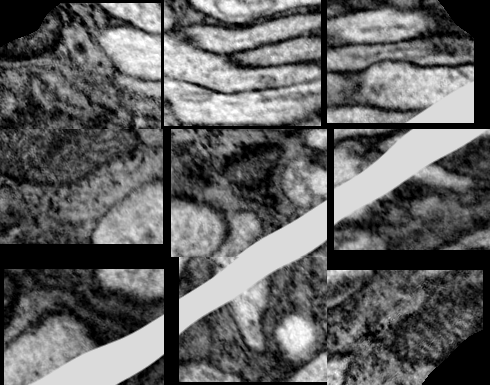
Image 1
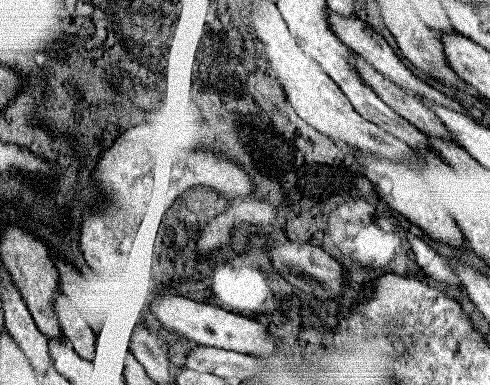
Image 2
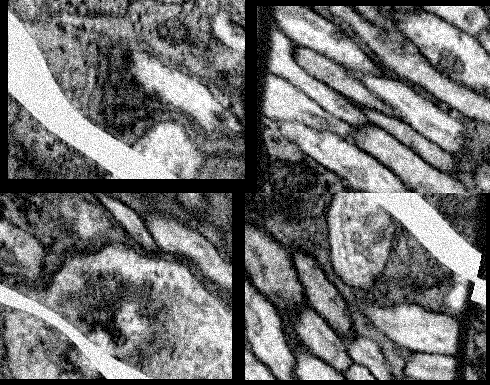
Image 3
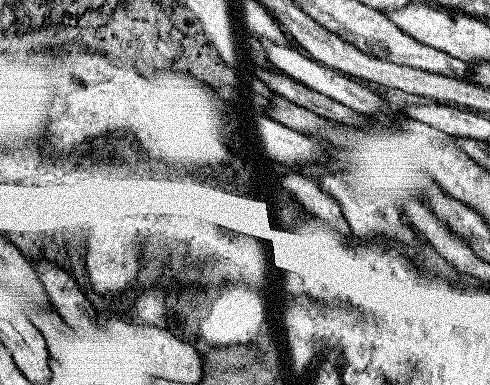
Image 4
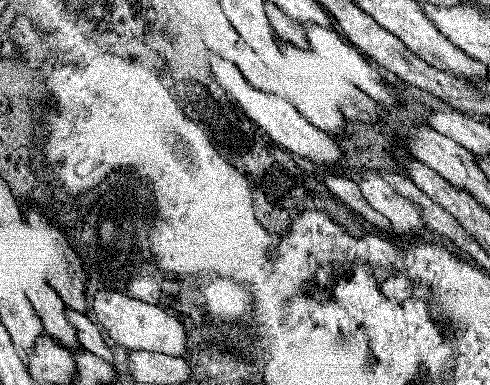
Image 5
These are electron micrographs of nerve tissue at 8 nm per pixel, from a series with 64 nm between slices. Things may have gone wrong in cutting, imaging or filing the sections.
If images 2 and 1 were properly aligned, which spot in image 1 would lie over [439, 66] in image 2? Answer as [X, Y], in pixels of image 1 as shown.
[252, 5]

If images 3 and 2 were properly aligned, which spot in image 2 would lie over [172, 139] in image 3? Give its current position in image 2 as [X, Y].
[141, 150]

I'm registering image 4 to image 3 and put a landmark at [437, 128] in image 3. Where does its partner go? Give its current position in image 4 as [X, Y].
[379, 105]

